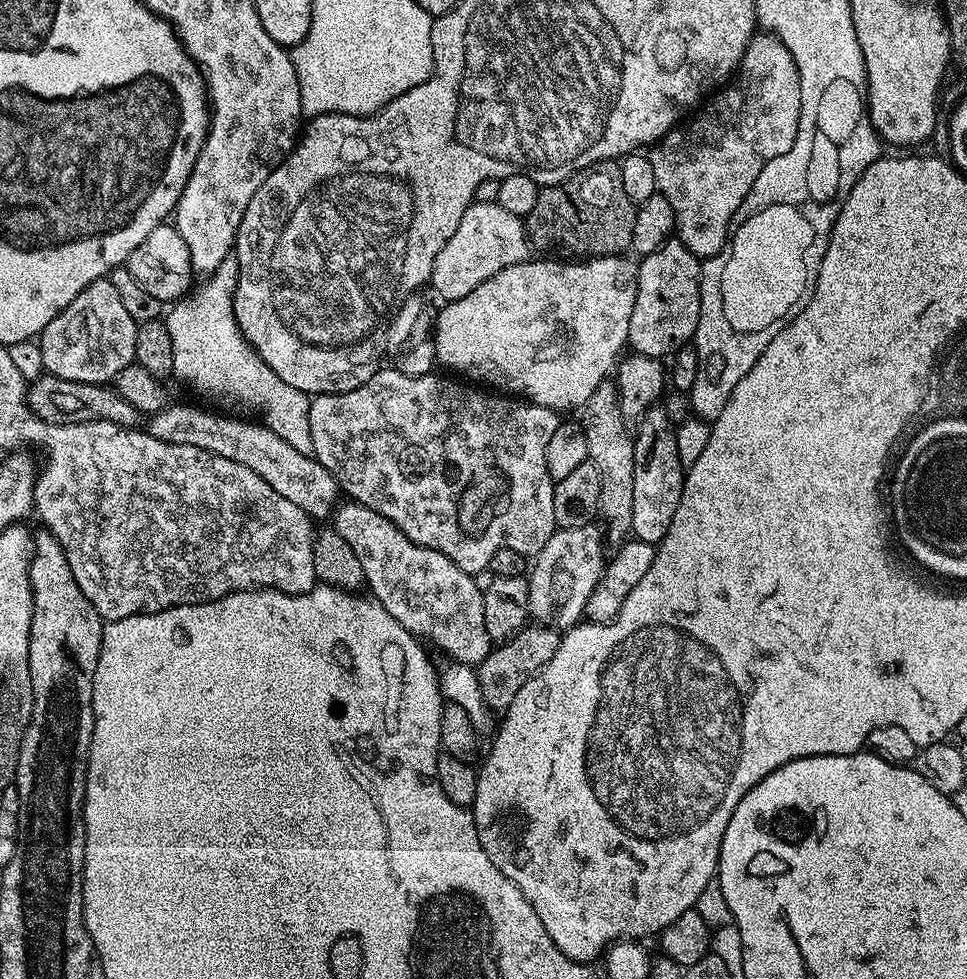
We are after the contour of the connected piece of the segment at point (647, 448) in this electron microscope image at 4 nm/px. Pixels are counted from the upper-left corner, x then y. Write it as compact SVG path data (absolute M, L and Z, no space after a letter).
M654 406L634 432L634 510L630 514L631 535L647 544L660 544L674 522L674 510L682 502L686 469L678 456L678 442L673 422L664 417L660 406Z

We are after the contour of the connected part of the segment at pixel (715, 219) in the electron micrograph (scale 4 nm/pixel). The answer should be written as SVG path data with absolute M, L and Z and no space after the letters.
M753 35L745 43L744 56L740 59L734 79L721 87L707 103L695 113L697 116L693 120L688 118L669 128L667 134L651 145L647 153L654 166L657 193L674 206L675 235L695 256L701 258L718 254L727 244L730 229L737 219L736 211L739 213L743 209L744 199L750 194L758 174L762 174L762 166L778 158L778 154L786 154L786 150L794 146L800 121L800 75L790 50L786 50L777 36Z

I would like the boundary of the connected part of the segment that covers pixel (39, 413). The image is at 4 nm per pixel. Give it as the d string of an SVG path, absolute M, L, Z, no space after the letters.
M48 373L29 385L28 408L36 417L50 425L80 425L86 422L108 421L124 427L135 427L140 413L115 390L115 387L94 383L70 382Z

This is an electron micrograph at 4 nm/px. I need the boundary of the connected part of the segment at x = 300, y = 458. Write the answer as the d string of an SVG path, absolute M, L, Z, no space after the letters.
M175 404L147 417L146 431L154 438L178 446L198 446L198 450L230 458L230 462L238 462L238 466L254 470L254 474L258 474L258 478L262 478L266 486L278 490L282 498L294 502L294 506L298 506L308 516L319 518L333 515L338 504L338 485L330 470L319 464L315 456L294 450L290 443L280 438L263 422L254 424L250 420L218 416L214 412L206 412L190 404Z

